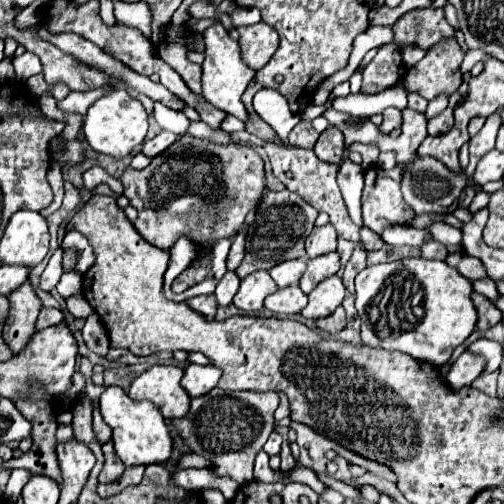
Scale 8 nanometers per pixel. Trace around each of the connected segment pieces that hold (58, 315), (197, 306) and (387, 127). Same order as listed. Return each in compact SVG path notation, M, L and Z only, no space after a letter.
M42 308L40 316L36 320L36 330L44 330L48 326L54 326L54 324L62 322L62 318L64 318L64 314L58 308Z
M210 294L190 298L190 300L188 300L188 306L190 306L192 310L200 312L202 316L206 316L208 320L212 320L212 318L214 318L214 314L216 314L216 306L218 306L218 304L216 304L214 294Z
M389 107L382 113L383 122L379 126L381 132L389 134L392 130L400 128L402 125L402 111L394 107Z

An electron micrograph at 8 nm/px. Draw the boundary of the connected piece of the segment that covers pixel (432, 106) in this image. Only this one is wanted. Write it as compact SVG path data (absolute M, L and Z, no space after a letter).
M445 94L439 95L437 98L429 102L429 119L435 117L440 114L444 109L448 106L449 97Z

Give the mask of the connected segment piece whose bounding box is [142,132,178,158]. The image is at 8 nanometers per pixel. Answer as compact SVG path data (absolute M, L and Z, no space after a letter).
M160 132L156 138L144 142L142 152L144 152L148 158L154 158L154 156L162 154L166 148L170 148L170 146L176 142L176 138L178 138L178 136L172 134L172 132Z

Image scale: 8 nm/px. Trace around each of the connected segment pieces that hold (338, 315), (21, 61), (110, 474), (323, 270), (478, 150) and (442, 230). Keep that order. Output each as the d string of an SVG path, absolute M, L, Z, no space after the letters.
M340 306L332 316L326 316L326 318L322 318L322 320L318 320L316 326L318 326L320 330L330 332L330 334L340 332L342 328L346 328L346 312L344 312L344 308Z
M24 52L22 56L14 58L14 70L16 70L16 80L18 82L26 82L30 76L42 72L42 64L38 60L36 54L30 54L30 52Z
M112 440L102 444L102 452L104 452L104 468L98 476L98 482L100 484L110 484L110 482L116 482L122 472L124 472L124 464L120 464L120 460L116 460L116 452L112 448Z
M330 252L330 254L324 254L320 258L308 260L308 268L306 268L304 276L300 278L302 292L310 294L310 290L314 286L318 286L324 278L334 276L338 270L340 270L340 256L338 256L338 252Z
M492 114L486 118L486 124L482 126L482 130L470 138L470 164L466 168L466 174L472 174L478 164L478 160L494 148L494 142L496 142L496 132L500 128L500 116L498 114Z
M432 222L432 224L428 226L428 230L430 230L430 234L434 236L434 240L442 242L442 244L448 248L448 252L458 252L458 250L462 250L462 232L460 232L458 228L448 226L448 224L444 224L444 222Z

